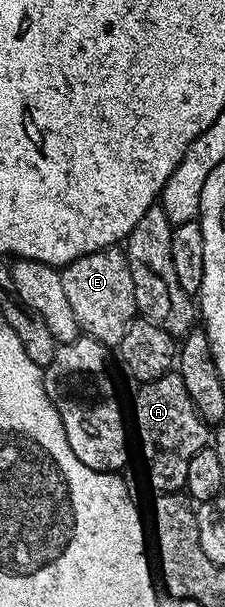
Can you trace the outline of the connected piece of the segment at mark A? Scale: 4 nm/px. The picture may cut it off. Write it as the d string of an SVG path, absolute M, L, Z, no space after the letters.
M181 373L161 374L159 378L143 381L138 394L133 395L132 402L132 426L138 429L138 442L142 445L143 454L141 457L148 463L149 469L153 473L155 470L164 481L185 483L196 452L208 445L208 423L198 410Z

